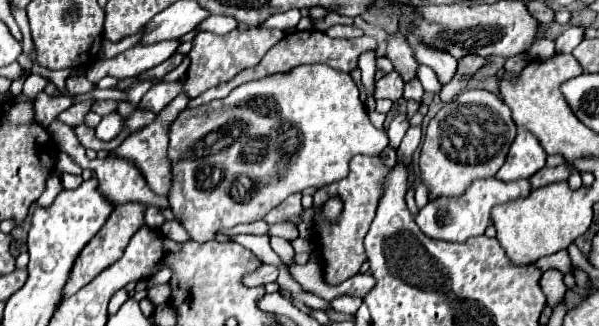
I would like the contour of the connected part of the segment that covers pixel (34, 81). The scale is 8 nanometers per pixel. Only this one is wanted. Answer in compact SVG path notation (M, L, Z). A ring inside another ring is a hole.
M31 74L23 84L22 94L28 98L35 98L49 83L48 79L37 74Z

